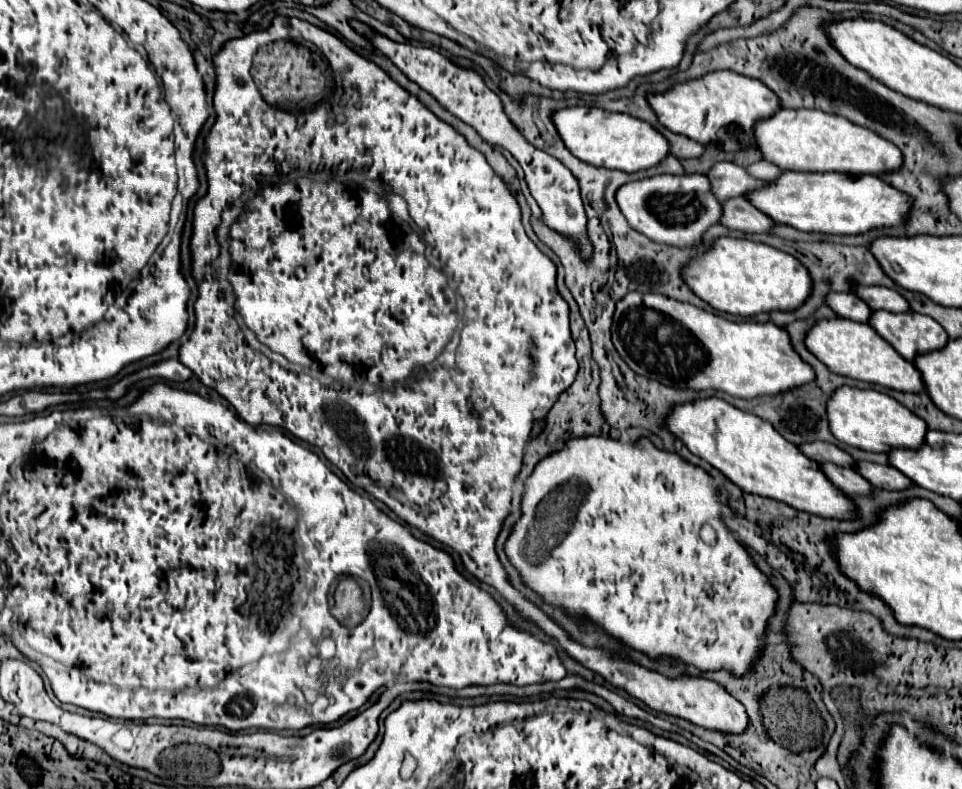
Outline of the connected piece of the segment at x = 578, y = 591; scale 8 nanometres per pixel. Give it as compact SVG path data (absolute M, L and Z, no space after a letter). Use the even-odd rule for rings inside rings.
M604 436L570 438L562 450L544 456L536 464L534 472L526 478L520 510L522 510L522 514L516 520L508 540L504 544L504 552L510 558L512 566L518 570L522 582L530 590L534 590L546 604L560 608L562 612L566 612L574 620L588 620L590 624L596 624L598 628L602 628L602 632L606 632L614 640L622 642L624 646L646 654L650 660L660 658L660 656L672 656L672 658L680 658L686 664L694 664L702 672L726 670L734 678L742 678L744 674L754 670L756 660L764 654L762 638L766 636L768 620L776 612L778 592L770 584L768 576L760 572L760 568L756 566L752 556L746 552L746 548L726 528L722 518L732 516L732 508L728 508L728 500L722 494L720 482L716 478L712 478L708 472L704 472L700 466L686 462L678 452L668 452L668 450L656 448L648 438L640 438L636 442L620 442L620 440L612 440L612 438L604 438ZM564 486L570 486L572 492L568 492L570 494L568 500L560 502L560 490L564 492ZM704 524L712 524L718 532L718 542L714 546L704 544L700 538L700 528ZM644 554L660 554L660 556L654 556L654 560L644 560Z

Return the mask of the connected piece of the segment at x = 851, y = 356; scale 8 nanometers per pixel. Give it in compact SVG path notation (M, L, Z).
M830 318L816 322L808 332L808 350L832 368L832 372L840 372L840 376L848 376L854 380L864 380L872 384L880 384L892 390L904 392L922 392L924 384L920 380L920 372L908 360L904 360L870 324L852 322L848 318Z

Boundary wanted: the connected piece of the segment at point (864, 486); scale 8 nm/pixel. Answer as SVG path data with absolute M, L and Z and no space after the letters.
M826 462L826 464L822 464L822 470L846 494L862 494L862 496L868 496L874 490L874 486L868 484L868 480L864 480L864 476L860 476L852 468L842 468L842 466L836 466L832 462Z

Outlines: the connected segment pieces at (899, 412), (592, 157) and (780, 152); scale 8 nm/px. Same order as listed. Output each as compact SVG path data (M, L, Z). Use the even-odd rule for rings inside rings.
M842 386L838 388L828 402L828 420L832 434L854 448L868 452L890 452L892 448L920 448L924 444L924 436L928 432L926 422L904 408L900 402L892 400L886 394L876 390L860 390Z
M578 106L554 112L552 120L568 150L576 158L592 166L604 166L622 172L638 172L658 166L670 152L670 142L656 128L630 114L616 114L600 108Z
M782 108L768 120L760 120L754 126L756 144L762 150L768 162L778 164L782 170L796 170L796 172L846 172L846 174L876 174L882 176L886 172L898 170L904 164L902 152L886 138L878 136L874 130L852 124L844 116L828 114L822 110L786 110Z

